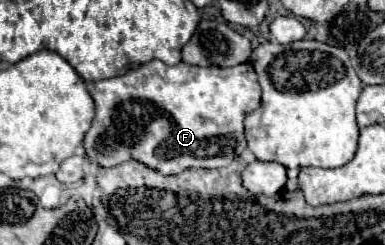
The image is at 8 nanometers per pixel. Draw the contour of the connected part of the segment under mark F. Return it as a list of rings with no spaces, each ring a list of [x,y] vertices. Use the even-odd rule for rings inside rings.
[[[151,60],[123,76],[89,82],[87,92],[95,102],[95,118],[83,140],[87,160],[97,168],[113,168],[137,160],[161,174],[231,164],[247,148],[243,120],[251,110],[259,108],[261,98],[259,82],[249,62],[233,68],[199,68],[185,62],[169,66],[161,60]],[[125,102],[145,104],[143,120],[133,126],[121,122],[119,108]],[[109,128],[115,128],[117,140],[107,140]]]

